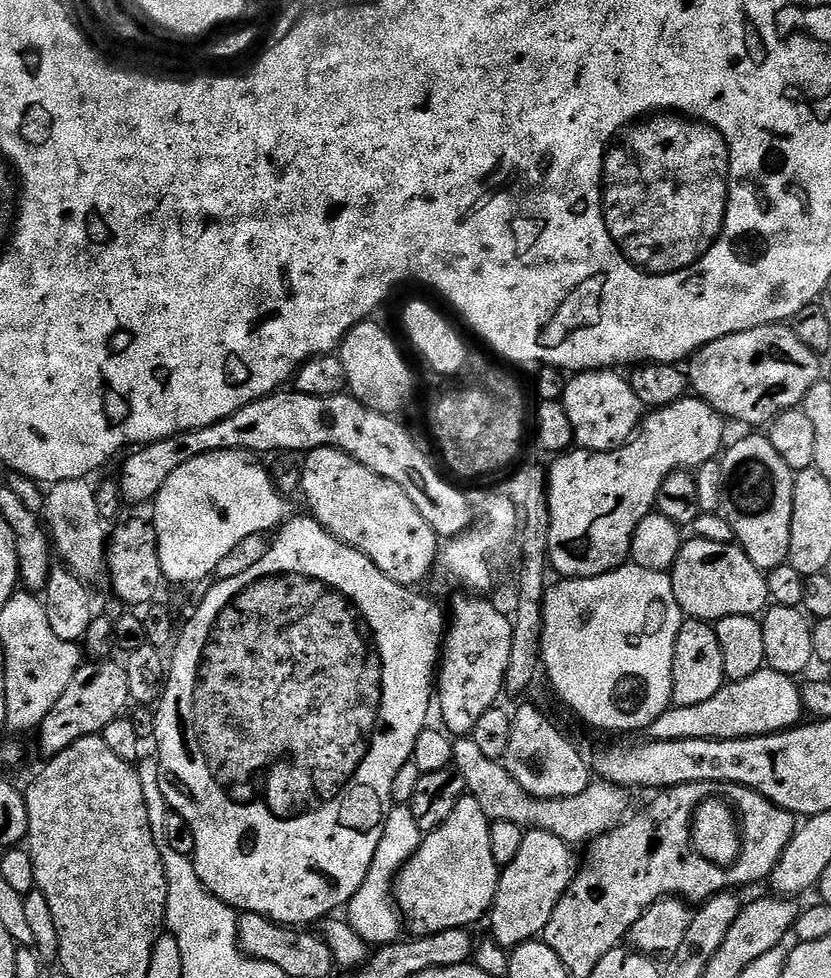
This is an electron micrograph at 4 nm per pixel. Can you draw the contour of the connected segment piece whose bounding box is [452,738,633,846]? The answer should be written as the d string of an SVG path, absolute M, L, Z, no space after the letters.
M460 738L453 743L452 759L456 771L462 774L466 782L467 795L476 799L489 820L514 822L525 830L541 828L573 846L597 840L612 828L620 827L633 811L632 800L628 797L631 796L629 789L607 782L593 782L582 794L565 800L535 799L526 790L522 790L518 782L514 782L501 761L486 758L486 754L478 750L478 742L470 738Z

